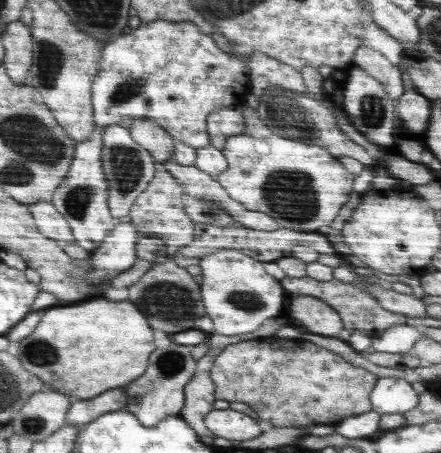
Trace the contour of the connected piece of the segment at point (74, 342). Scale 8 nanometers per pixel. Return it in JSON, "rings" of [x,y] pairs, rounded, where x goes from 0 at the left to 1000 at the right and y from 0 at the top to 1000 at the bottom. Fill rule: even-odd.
{"rings":[[[200,658],[175,669],[184,673],[156,669],[156,678],[111,682],[79,731],[39,757],[39,788],[61,819],[111,845],[129,868],[193,885],[324,828],[338,784],[351,775],[351,731],[293,664]]]}

